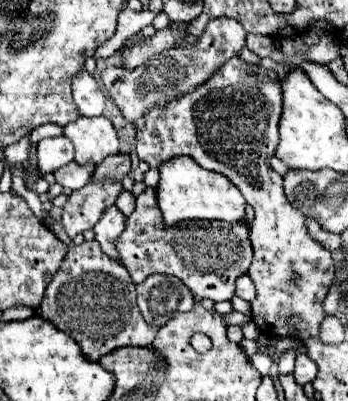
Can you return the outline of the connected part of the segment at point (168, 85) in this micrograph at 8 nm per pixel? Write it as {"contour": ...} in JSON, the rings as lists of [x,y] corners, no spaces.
{"contour":[[[216,18],[208,22],[204,36],[186,50],[170,48],[168,52],[152,56],[146,64],[140,64],[140,68],[126,70],[126,68],[106,68],[102,72],[102,82],[110,96],[114,98],[116,106],[120,108],[124,120],[138,122],[140,116],[148,108],[154,108],[156,104],[168,104],[168,100],[174,100],[186,92],[194,92],[200,84],[204,84],[216,68],[220,68],[226,60],[232,56],[238,56],[240,50],[246,46],[246,30],[232,18]]]}

